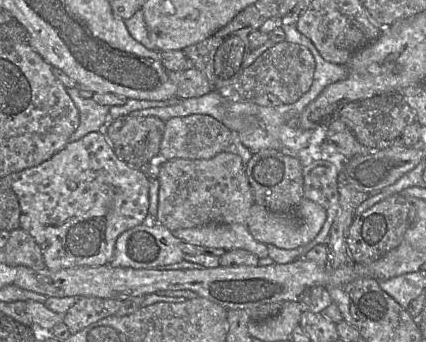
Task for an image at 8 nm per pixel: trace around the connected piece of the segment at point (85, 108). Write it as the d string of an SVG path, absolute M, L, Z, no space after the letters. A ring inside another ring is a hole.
M80 87L66 88L67 94L74 102L79 112L79 125L69 138L69 142L76 141L89 132L101 131L109 113L108 105L99 105L92 98L83 98L79 93Z

